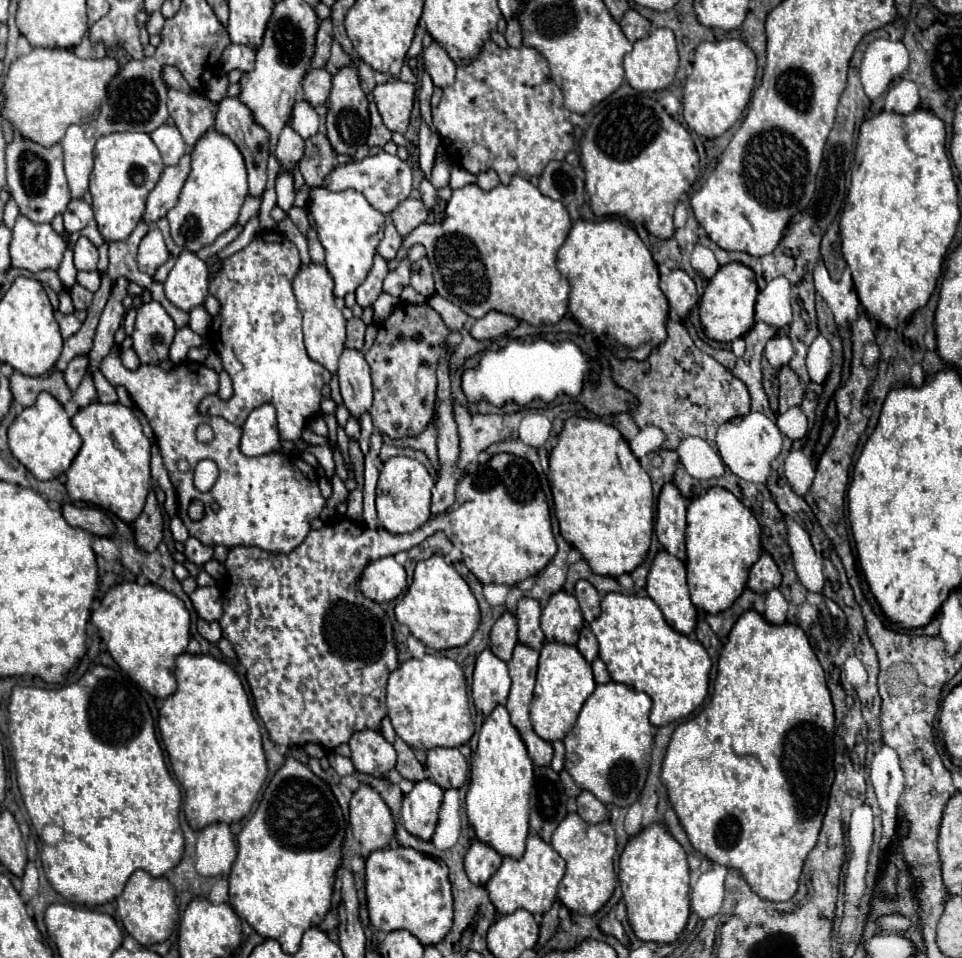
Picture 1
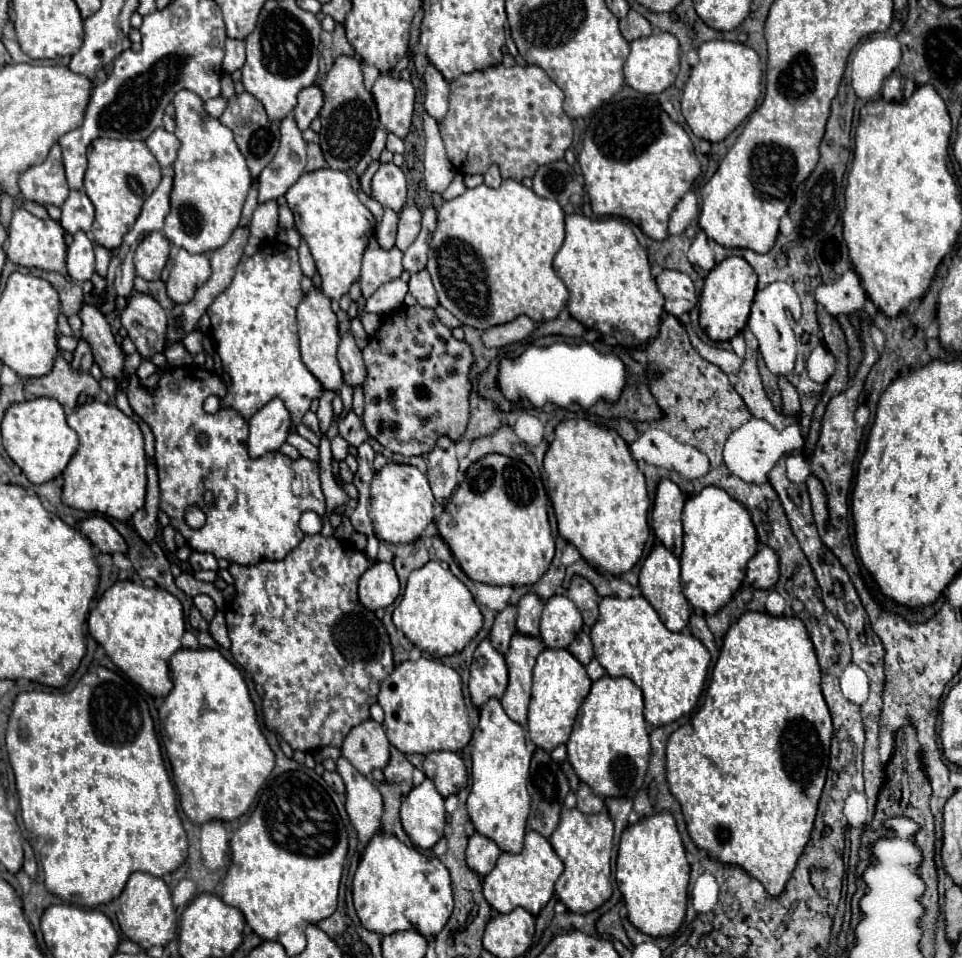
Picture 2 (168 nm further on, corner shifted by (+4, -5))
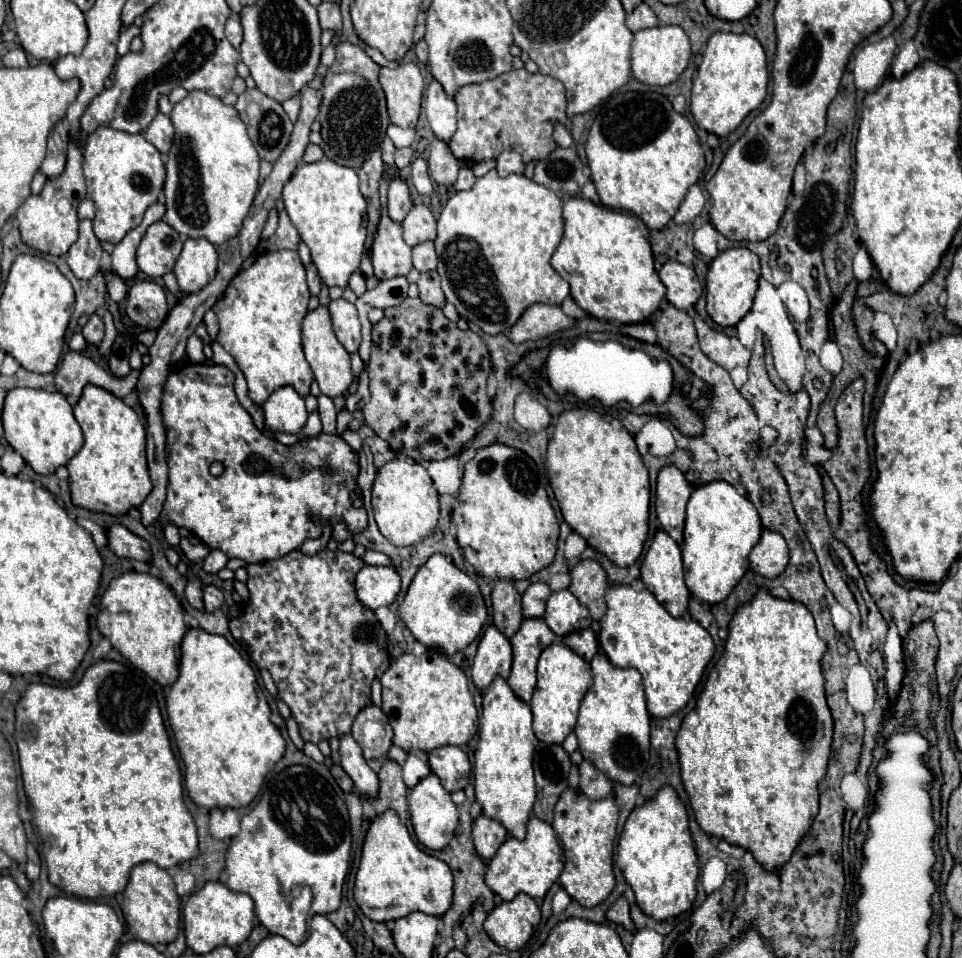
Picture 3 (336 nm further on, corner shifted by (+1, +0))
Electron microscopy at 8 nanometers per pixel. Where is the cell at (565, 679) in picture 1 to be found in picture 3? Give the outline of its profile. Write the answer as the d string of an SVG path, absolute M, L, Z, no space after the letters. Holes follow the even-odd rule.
M553 642L541 652L539 666L537 666L537 688L529 702L533 710L533 732L541 742L547 744L563 744L563 740L573 732L577 722L579 704L593 684L591 666L587 660L571 652L561 642Z

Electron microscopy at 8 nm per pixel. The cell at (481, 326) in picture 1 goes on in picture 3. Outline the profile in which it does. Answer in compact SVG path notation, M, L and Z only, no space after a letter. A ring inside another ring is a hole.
M533 304L529 306L517 324L511 328L509 338L513 342L527 342L551 336L559 330L567 330L575 326L575 318L567 316L561 306L551 304Z

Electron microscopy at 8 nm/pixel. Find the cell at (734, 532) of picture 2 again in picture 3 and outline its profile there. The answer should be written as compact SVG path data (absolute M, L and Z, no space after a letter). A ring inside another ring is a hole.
M725 480L709 482L689 498L686 506L683 570L689 592L703 602L723 602L749 568L749 552L759 542L763 524L755 506Z

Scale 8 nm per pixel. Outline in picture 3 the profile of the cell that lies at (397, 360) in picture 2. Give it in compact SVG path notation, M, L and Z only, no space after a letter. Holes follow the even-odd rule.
M407 298L403 304L399 304L395 308L387 308L385 310L385 318L379 320L377 324L373 324L373 344L371 344L371 360L369 360L371 400L363 408L365 422L399 456L413 458L413 460L425 460L425 462L427 460L445 460L445 458L451 458L451 456L459 454L467 446L467 442L477 434L479 426L485 424L491 418L491 414L493 414L493 404L491 404L491 398L487 396L487 378L489 376L491 376L491 356L489 356L489 350L487 350L485 342L473 330L459 330L457 324L451 322L451 320L447 320L445 314L439 308L427 306L419 298Z

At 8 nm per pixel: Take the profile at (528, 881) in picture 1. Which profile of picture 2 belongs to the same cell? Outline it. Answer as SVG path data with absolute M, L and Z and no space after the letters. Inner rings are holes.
M528 831L524 837L524 849L518 855L502 853L496 867L484 879L484 897L498 913L510 913L514 907L524 907L528 913L538 915L546 907L554 893L554 881L564 871L562 861L554 853L546 837L536 831Z

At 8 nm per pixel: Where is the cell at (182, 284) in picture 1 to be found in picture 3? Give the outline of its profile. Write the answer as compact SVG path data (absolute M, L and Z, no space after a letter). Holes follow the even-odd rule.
M189 238L183 244L183 252L175 262L173 274L185 294L197 292L215 278L217 272L217 250L207 238Z

